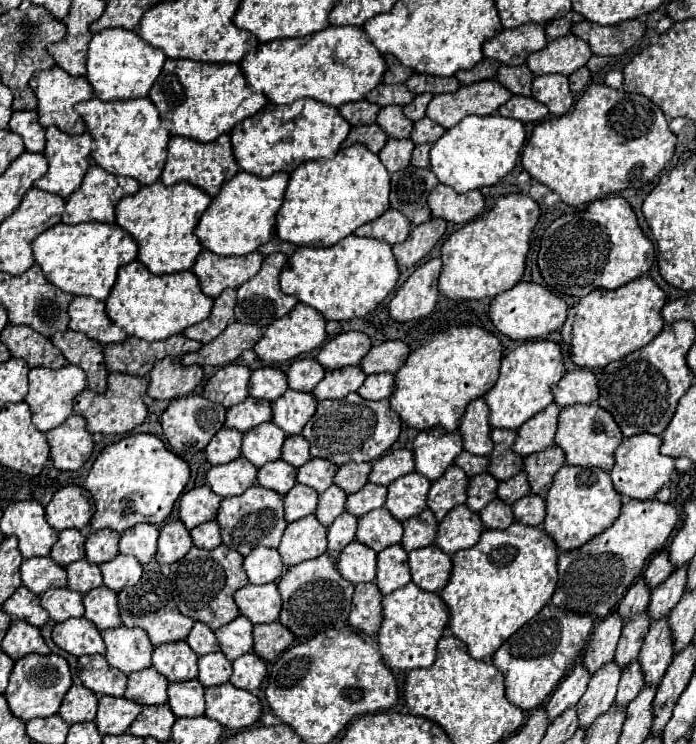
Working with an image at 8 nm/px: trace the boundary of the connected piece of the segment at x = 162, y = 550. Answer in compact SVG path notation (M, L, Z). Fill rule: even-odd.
M177 518L177 520L167 520L165 526L161 528L159 536L159 550L157 550L157 562L159 564L173 564L181 560L193 546L191 534L187 526Z

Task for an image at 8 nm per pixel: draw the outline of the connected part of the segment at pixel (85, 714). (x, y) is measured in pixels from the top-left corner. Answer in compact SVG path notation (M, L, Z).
M73 686L63 700L63 706L59 710L59 716L67 722L67 724L77 724L77 722L87 722L87 720L95 720L97 714L97 702L99 698L95 696L95 692L91 692L85 686Z

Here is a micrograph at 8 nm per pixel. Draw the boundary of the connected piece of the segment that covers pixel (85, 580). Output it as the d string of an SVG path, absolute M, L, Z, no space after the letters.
M87 560L73 562L65 570L67 570L67 578L69 578L67 580L67 588L73 588L75 592L87 594L89 590L93 590L93 588L97 588L97 586L103 584L101 568L97 564L87 562Z

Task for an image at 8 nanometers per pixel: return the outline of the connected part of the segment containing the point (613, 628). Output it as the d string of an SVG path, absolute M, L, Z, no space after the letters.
M613 612L593 630L593 636L587 642L587 650L583 656L583 664L589 674L595 674L601 666L613 660L621 636L621 628L623 628L623 620L619 618L617 612Z

